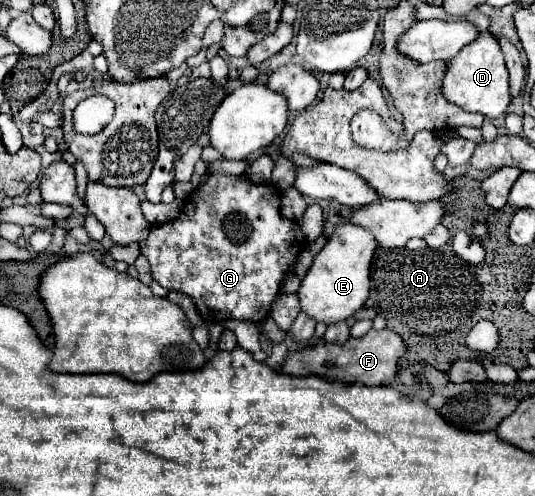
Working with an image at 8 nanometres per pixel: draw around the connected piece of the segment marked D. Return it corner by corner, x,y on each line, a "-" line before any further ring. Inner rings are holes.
488,31
480,33
474,43
466,45
452,61
448,61
448,69
442,81
442,93
450,103
462,107
464,111
482,113
488,119
506,113
506,107
510,105
508,69
500,43
494,35
488,35

